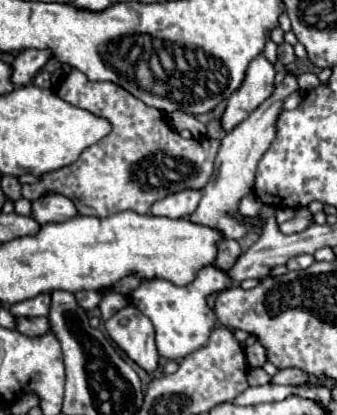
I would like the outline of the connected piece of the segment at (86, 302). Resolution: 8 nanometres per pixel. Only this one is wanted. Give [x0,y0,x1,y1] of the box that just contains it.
[77,291,103,311]

